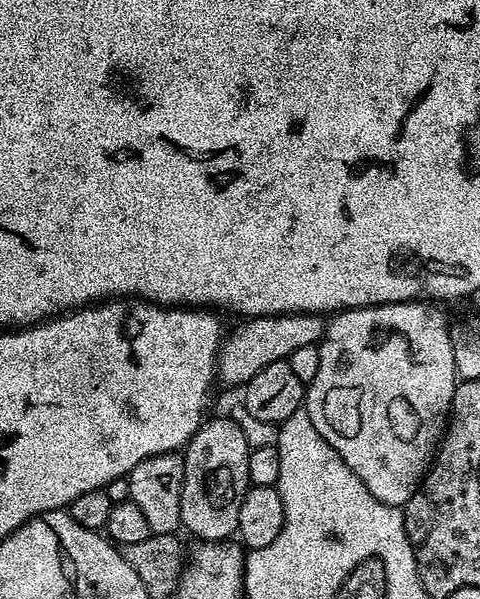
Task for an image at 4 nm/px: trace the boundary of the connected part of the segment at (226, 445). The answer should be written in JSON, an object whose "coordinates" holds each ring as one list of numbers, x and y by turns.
{"coordinates":[[230,417,201,424,183,448,183,501,179,501,181,527,194,535,194,540,207,543,229,541,237,535,239,509,251,486,247,473,250,446,243,429]]}

